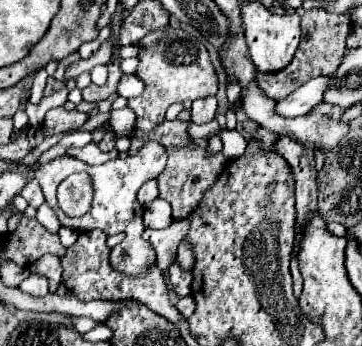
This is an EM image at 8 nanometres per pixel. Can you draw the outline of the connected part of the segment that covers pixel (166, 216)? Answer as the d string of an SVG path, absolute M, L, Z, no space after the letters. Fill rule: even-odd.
M155 198L143 214L143 224L145 228L155 228L155 230L163 230L167 226L171 226L173 218L171 218L171 206L167 202L163 202L161 198Z

